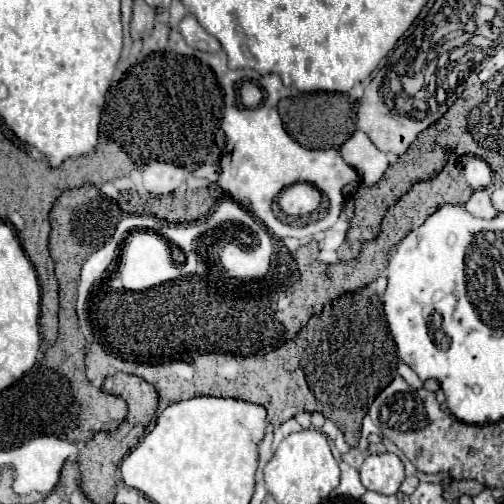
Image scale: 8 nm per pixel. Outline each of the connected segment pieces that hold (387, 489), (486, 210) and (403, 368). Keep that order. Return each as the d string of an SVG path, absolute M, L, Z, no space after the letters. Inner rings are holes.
M390 452L370 454L360 468L360 480L366 490L392 496L400 490L404 480L404 464L396 454Z
M480 190L480 192L474 192L472 198L464 204L466 210L472 214L472 216L478 216L478 218L486 218L486 220L492 220L498 216L498 210L492 206L492 200L490 200L490 194Z
M400 362L400 364L398 364L398 374L400 374L400 376L402 376L402 378L412 386L412 388L416 388L416 390L424 386L424 382L422 382L422 380L414 374L414 370L412 370L410 366L406 366L404 362Z

